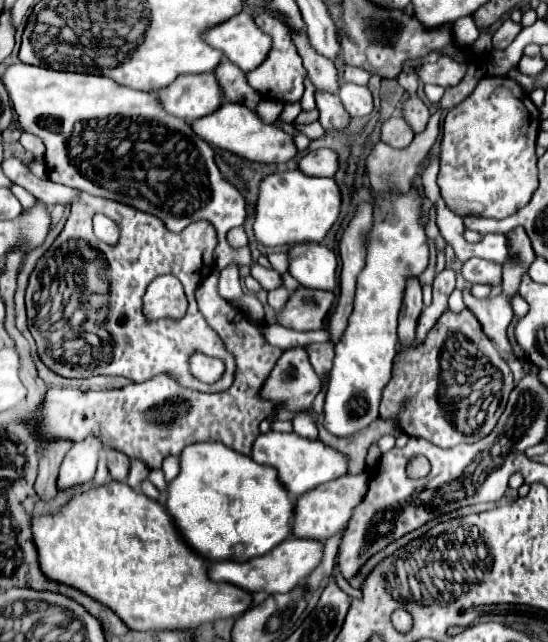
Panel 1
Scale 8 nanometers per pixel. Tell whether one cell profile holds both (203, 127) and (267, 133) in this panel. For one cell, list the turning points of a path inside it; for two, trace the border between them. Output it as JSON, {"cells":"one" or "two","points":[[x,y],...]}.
{"cells":"one","points":[[262,139]]}

